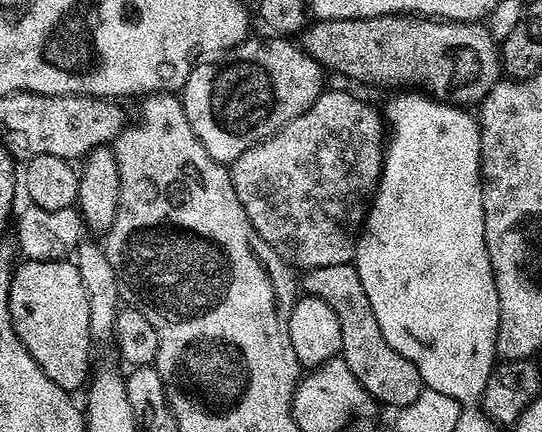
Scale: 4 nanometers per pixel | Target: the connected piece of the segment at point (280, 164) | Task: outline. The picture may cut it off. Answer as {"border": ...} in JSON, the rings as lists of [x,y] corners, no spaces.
{"border":[[[329,89],[319,93],[312,103],[312,107],[308,111],[304,111],[304,115],[292,119],[285,127],[276,130],[271,137],[266,137],[260,143],[248,147],[248,151],[244,151],[244,155],[240,155],[240,159],[236,159],[229,166],[230,181],[234,184],[236,195],[244,207],[252,227],[281,255],[287,265],[294,267],[298,264],[302,271],[332,267],[333,265],[349,265],[353,262],[354,244],[358,242],[360,223],[366,220],[366,211],[370,208],[370,202],[377,190],[378,181],[382,178],[384,125],[379,114],[377,117],[358,97],[353,97],[350,93],[341,93],[338,89]]]}

